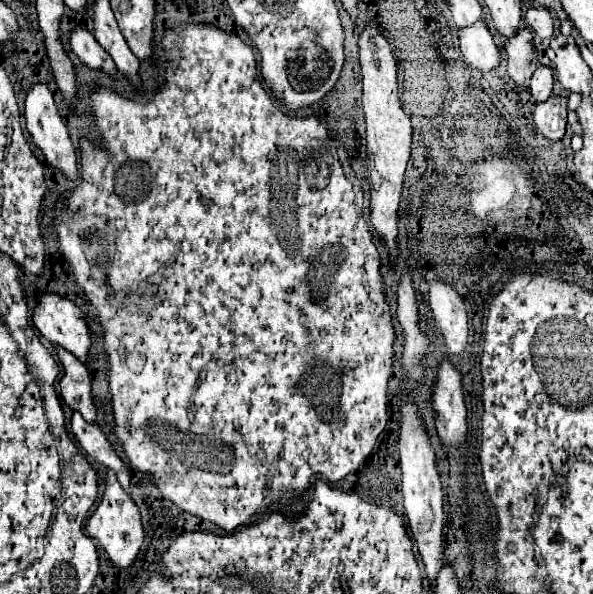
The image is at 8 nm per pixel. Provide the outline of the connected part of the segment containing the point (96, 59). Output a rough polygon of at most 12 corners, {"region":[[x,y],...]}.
{"region":[[86,27],[70,31],[70,47],[88,67],[116,73],[106,49]]}

